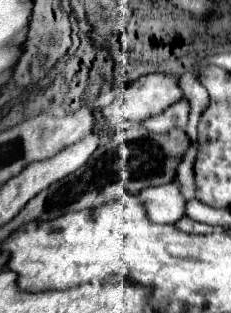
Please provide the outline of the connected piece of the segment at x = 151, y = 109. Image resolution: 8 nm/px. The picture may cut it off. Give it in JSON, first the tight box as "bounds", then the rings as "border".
{"bounds":[94,72,182,132],"border":[[[154,72],[154,74],[146,74],[146,76],[140,76],[138,80],[134,80],[126,92],[116,98],[110,106],[102,108],[96,112],[98,116],[98,128],[94,128],[94,132],[106,132],[106,128],[116,128],[118,122],[122,120],[128,120],[128,122],[138,122],[138,120],[146,120],[150,116],[156,116],[160,112],[164,112],[170,104],[178,102],[182,98],[182,92],[178,88],[178,82],[176,78],[172,76],[166,76],[166,74],[160,74],[160,72]]]}

